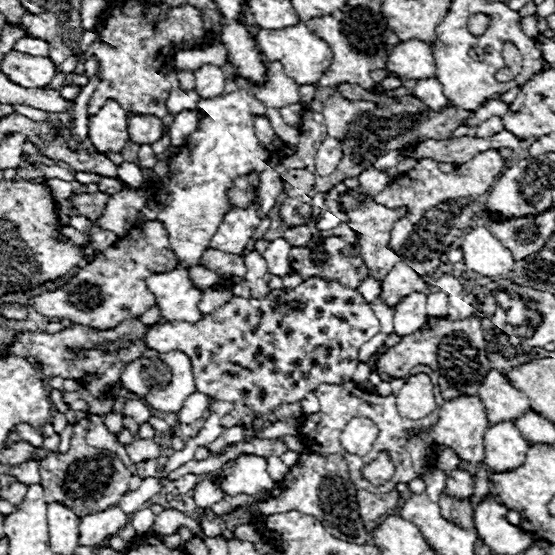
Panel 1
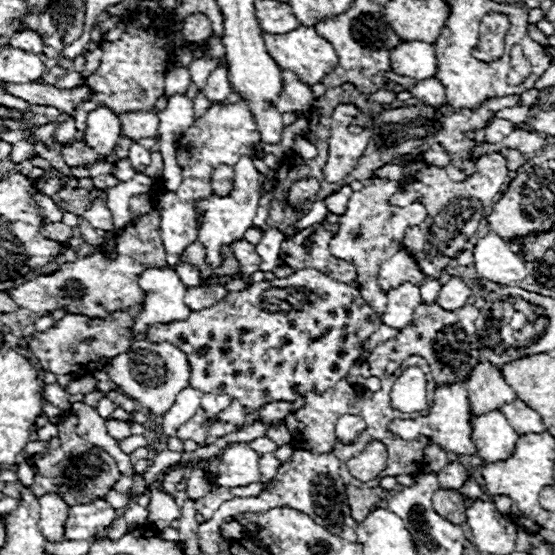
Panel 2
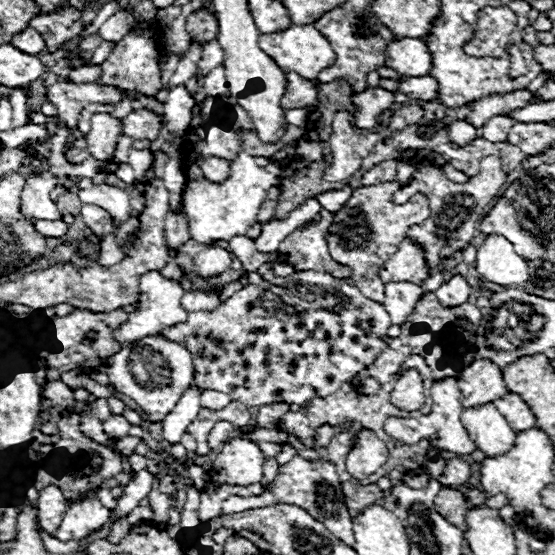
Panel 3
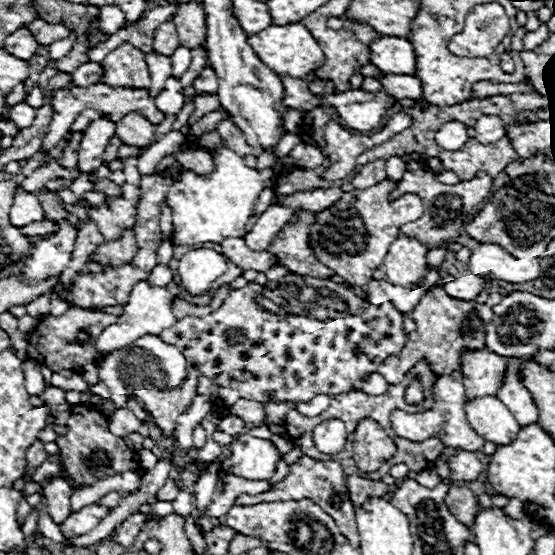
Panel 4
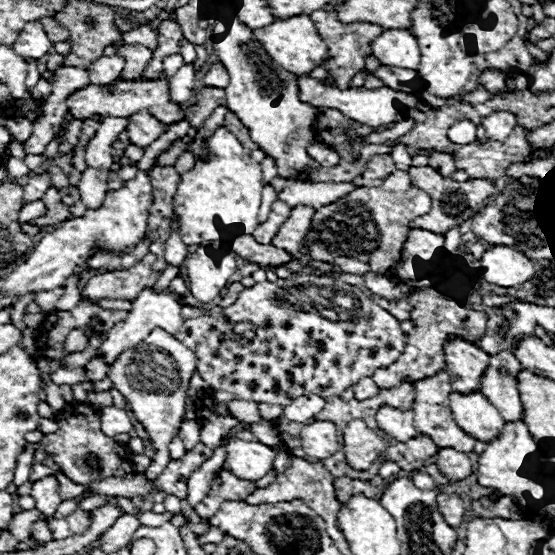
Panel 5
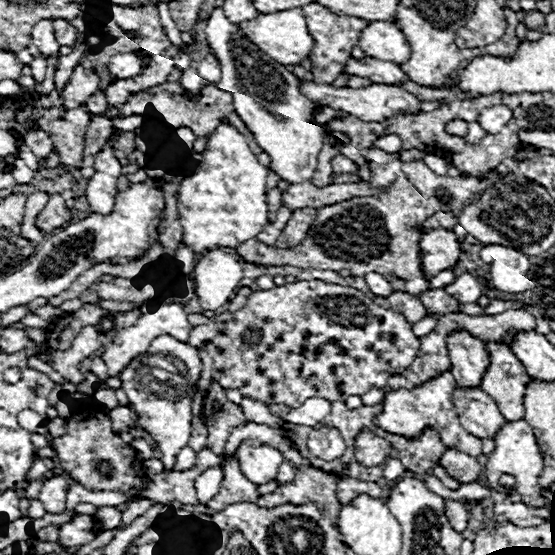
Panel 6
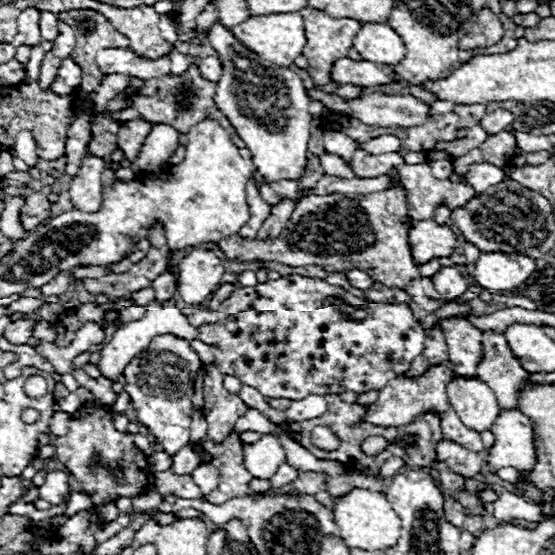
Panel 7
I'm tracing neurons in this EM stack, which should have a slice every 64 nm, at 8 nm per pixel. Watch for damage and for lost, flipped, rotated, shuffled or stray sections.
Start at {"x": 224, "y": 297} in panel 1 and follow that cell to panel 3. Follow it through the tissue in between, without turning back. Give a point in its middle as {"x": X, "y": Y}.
{"x": 194, "y": 301}

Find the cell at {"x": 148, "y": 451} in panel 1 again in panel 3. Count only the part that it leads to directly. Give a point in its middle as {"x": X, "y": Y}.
{"x": 127, "y": 445}

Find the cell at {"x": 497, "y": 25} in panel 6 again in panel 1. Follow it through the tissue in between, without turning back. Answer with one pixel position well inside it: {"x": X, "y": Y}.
{"x": 478, "y": 25}

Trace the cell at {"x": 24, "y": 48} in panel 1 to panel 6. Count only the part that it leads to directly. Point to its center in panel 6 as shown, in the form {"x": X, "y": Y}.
{"x": 44, "y": 41}

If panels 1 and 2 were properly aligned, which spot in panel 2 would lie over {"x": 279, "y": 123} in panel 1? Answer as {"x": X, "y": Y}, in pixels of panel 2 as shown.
{"x": 287, "y": 128}

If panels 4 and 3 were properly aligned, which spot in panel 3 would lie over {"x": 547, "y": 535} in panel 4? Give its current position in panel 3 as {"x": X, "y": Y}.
{"x": 538, "y": 538}

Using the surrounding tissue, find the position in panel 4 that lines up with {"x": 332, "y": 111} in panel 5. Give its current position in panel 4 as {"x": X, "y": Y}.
{"x": 323, "y": 114}

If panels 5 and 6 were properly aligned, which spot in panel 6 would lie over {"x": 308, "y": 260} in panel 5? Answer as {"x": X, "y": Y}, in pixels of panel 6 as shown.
{"x": 316, "y": 264}

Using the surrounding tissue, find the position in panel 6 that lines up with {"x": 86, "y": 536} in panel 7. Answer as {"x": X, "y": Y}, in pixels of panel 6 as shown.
{"x": 86, "y": 540}

